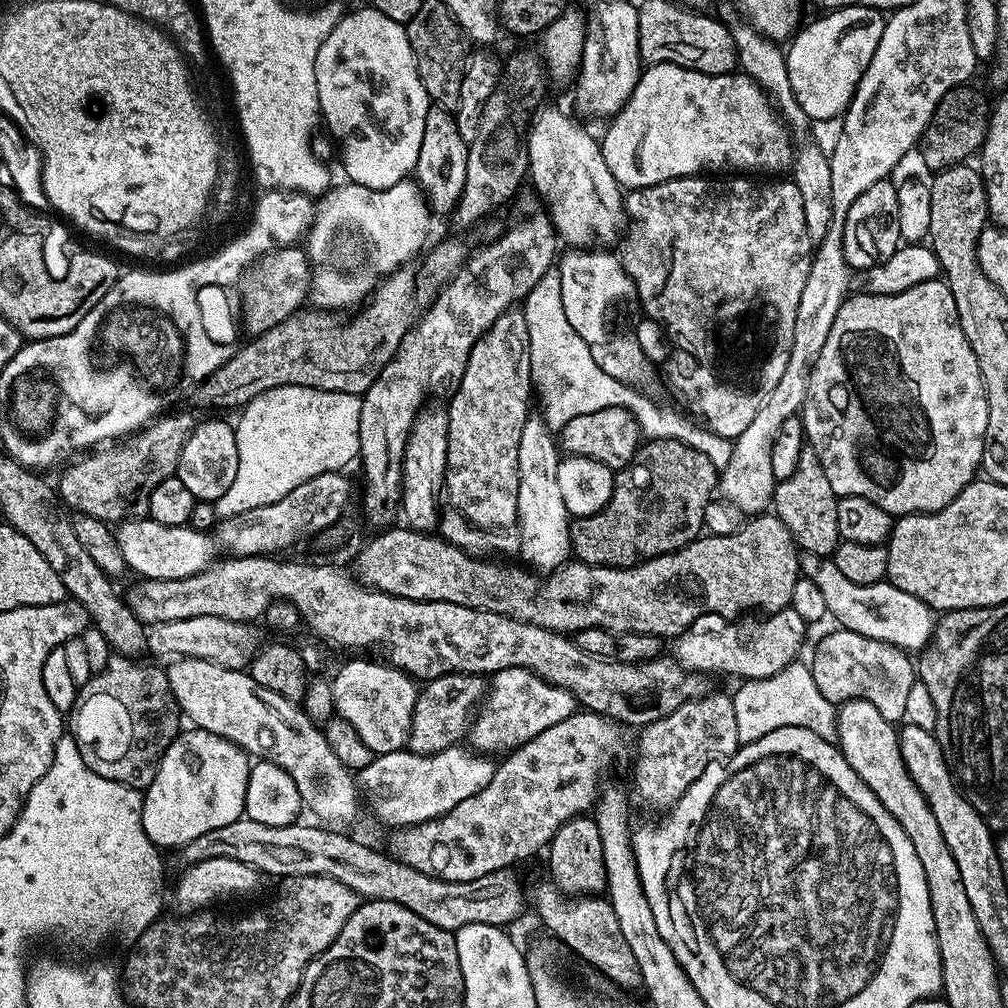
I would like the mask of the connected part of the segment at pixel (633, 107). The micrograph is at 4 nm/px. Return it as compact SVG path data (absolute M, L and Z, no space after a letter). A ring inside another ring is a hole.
M677 64L647 65L634 86L634 94L630 94L622 110L607 124L608 129L600 140L602 158L606 158L610 174L614 174L624 190L654 186L683 176L708 174L711 168L716 174L780 174L783 168L785 171L791 165L794 155L793 145L781 121L774 115L768 97L751 78L743 74L711 76Z

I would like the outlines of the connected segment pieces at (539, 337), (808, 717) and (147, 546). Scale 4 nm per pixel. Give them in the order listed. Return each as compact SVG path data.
M550 271L542 277L538 286L534 286L534 290L530 290L530 294L524 297L522 311L526 318L526 330L530 330L528 366L532 374L535 395L538 398L540 395L541 410L539 411L549 428L562 429L566 426L566 422L570 422L570 418L578 418L578 414L594 414L598 410L607 408L625 408L635 420L637 429L648 440L680 440L683 444L694 446L694 450L702 450L702 454L706 454L715 462L717 469L723 470L727 466L733 441L723 440L721 436L715 436L703 427L695 428L688 421L680 420L679 414L671 412L668 408L660 409L650 397L640 393L643 391L639 387L618 382L618 378L610 378L610 374L606 374L606 370L602 370L602 366L594 362L594 354L590 354L590 346L586 346L582 338L578 338L574 326L570 326L570 322L566 320L566 310L562 308L562 282L559 271Z
M793 662L782 670L768 672L761 680L748 680L737 692L731 693L734 723L738 725L741 745L754 742L782 726L802 726L806 730L814 730L814 734L822 738L835 741L837 705L818 690L811 667L800 663Z
M151 518L125 520L114 533L127 567L132 572L136 571L137 577L146 580L190 578L213 567L217 559L218 545L209 533L195 532L190 526L181 526L176 522L161 522Z

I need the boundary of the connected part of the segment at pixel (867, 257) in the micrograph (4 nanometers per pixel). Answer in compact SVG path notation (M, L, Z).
M891 179L879 180L863 194L858 194L850 214L846 214L844 223L844 253L849 269L867 270L884 264L890 254L901 247L900 239L900 194L897 185Z

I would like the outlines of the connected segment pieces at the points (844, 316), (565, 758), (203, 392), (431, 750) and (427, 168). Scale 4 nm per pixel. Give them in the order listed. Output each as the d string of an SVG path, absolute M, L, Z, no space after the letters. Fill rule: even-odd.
M943 279L918 282L918 286L910 286L910 290L902 290L898 294L859 295L849 295L838 310L834 326L830 326L826 346L822 346L822 354L818 354L812 367L802 409L807 447L812 448L814 454L818 454L818 462L822 462L822 470L826 470L826 479L830 481L830 490L834 490L837 498L866 498L874 502L874 506L882 506L882 510L886 510L894 518L914 516L918 512L937 512L954 502L954 498L962 494L965 486L977 479L982 468L988 403L984 379L978 370L978 358L974 358L974 350L970 342L966 342L966 334L962 334L962 322L958 322L958 306L954 306L954 294L950 294Z
M577 710L573 712L570 718L566 718L562 722L558 722L558 726L550 726L550 730L542 730L542 734L538 734L534 738L530 738L530 742L526 742L520 748L513 748L503 757L501 764L495 765L490 782L478 794L474 794L470 798L466 798L466 802L458 802L458 806L454 806L454 810L450 810L444 816L438 817L437 820L422 822L421 824L409 824L401 827L392 836L391 855L395 859L402 860L412 868L417 868L422 874L427 876L436 876L440 880L448 880L451 884L465 884L466 882L474 882L478 878L482 878L486 874L494 874L495 872L507 869L509 866L516 866L519 860L528 860L535 852L543 853L548 845L552 843L554 834L568 820L574 816L583 816L595 805L601 791L600 775L611 766L620 747L624 744L625 729L621 727L617 721L610 719L608 716L599 716L597 712L587 710Z
M444 240L441 244L433 243L432 252L425 251L415 262L403 264L395 268L372 293L363 306L357 307L347 320L347 315L336 310L321 310L315 306L305 307L295 312L290 318L278 322L261 336L253 336L239 349L233 351L232 357L221 368L214 370L191 393L190 400L201 404L204 408L236 408L243 409L244 405L258 398L266 390L274 390L278 386L293 384L294 386L310 386L327 392L341 392L363 396L370 386L382 374L382 370L396 357L396 351L402 346L406 334L412 329L417 320L427 312L436 300L437 294L443 290L456 276L456 271L464 265L470 255L460 240Z
M451 672L427 681L419 689L416 697L407 751L416 752L420 756L429 756L447 748L457 747L465 739L474 716L474 709L483 701L485 695L486 680L480 674Z
M429 107L426 126L422 130L422 142L418 150L414 179L433 213L450 214L456 209L456 203L462 194L462 186L466 186L468 146L469 141L464 140L462 134L458 134L455 115L445 108Z

